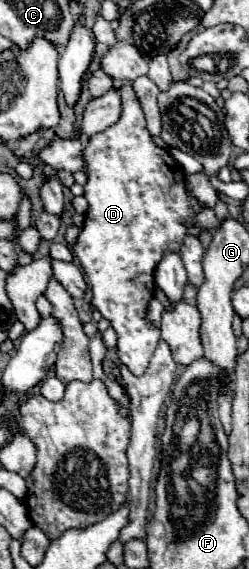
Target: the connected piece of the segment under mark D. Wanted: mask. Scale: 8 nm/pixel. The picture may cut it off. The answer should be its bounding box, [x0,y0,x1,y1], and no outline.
[74,84,220,374]

